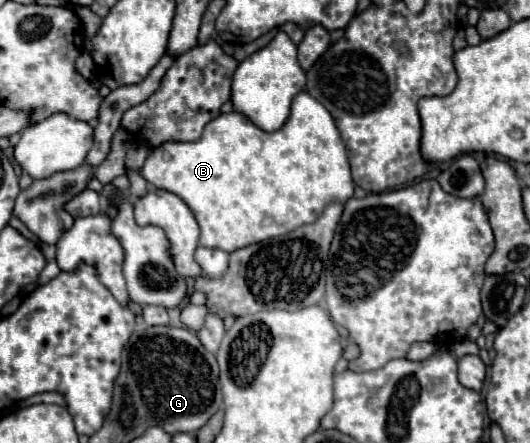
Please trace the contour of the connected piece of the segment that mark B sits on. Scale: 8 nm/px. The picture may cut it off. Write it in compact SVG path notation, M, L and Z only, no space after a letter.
M305 91L295 95L289 119L275 133L265 133L243 113L231 111L209 121L203 129L201 141L165 141L165 145L155 147L139 173L153 187L167 189L187 203L201 227L203 247L217 247L227 253L313 223L327 205L345 203L353 197L355 187L345 145L333 117L315 97Z

